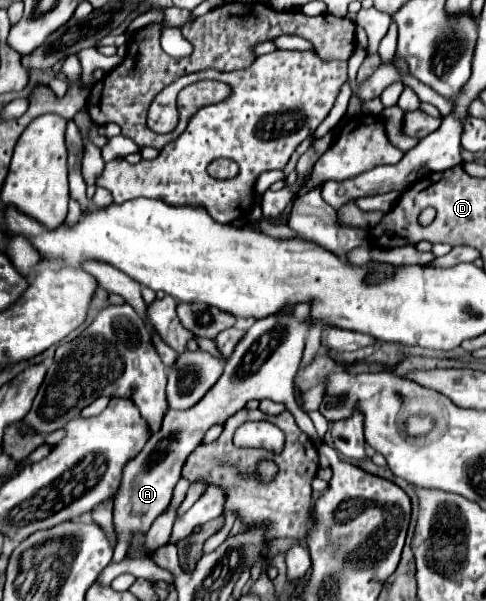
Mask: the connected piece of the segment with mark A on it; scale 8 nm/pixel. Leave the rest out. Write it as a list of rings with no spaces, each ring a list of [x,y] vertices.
[[[296,305],[296,317],[282,315],[282,317],[268,317],[256,321],[248,329],[248,337],[244,337],[244,341],[240,341],[234,353],[228,357],[220,381],[204,395],[204,399],[196,403],[192,409],[186,409],[184,413],[176,413],[170,409],[164,417],[162,429],[148,439],[144,449],[132,461],[128,461],[114,501],[114,529],[118,535],[114,563],[120,563],[126,557],[132,537],[136,533],[146,533],[152,521],[166,511],[166,507],[172,501],[172,491],[180,479],[182,465],[188,453],[192,453],[192,449],[202,443],[204,433],[212,425],[224,423],[228,417],[240,411],[246,405],[246,401],[272,399],[286,403],[288,411],[294,413],[300,429],[312,441],[316,441],[316,431],[310,417],[298,411],[294,397],[294,383],[292,383],[302,359],[304,335],[308,331],[308,325],[304,325],[300,317],[308,317],[308,309],[310,305]]]

